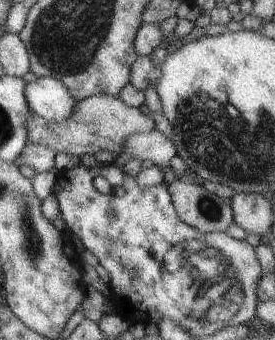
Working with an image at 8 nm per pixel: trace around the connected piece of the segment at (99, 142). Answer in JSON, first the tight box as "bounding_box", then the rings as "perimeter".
{"bounding_box":[27,95,155,155],"perimeter":[[[94,95],[76,102],[75,111],[63,121],[47,121],[44,117],[32,114],[27,117],[27,143],[45,145],[57,153],[77,155],[87,153],[94,155],[97,151],[109,151],[119,154],[125,147],[129,135],[155,130],[152,115],[145,115],[137,107],[129,107],[119,96]]]}

